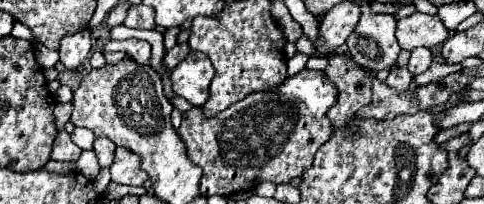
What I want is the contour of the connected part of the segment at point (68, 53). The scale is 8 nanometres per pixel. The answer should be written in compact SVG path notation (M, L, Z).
M84 29L84 31L78 31L76 35L68 35L68 37L62 37L60 41L60 61L66 69L76 69L78 65L84 63L84 59L88 57L90 53L90 31Z

